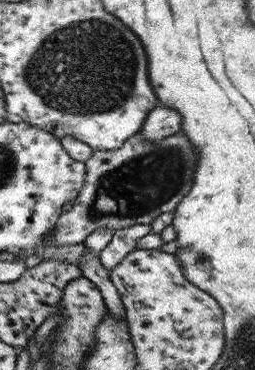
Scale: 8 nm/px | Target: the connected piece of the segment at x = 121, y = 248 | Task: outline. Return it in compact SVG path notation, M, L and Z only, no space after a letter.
M149 224L114 230L106 247L98 253L101 266L107 269L116 266L128 252L132 252L136 248L136 240L142 238L146 233L150 233L150 230L151 226Z

